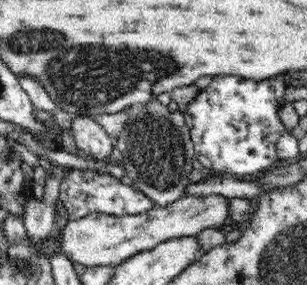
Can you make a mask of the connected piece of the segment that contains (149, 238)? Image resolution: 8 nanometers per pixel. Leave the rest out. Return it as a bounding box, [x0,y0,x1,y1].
[61,195,229,267]

